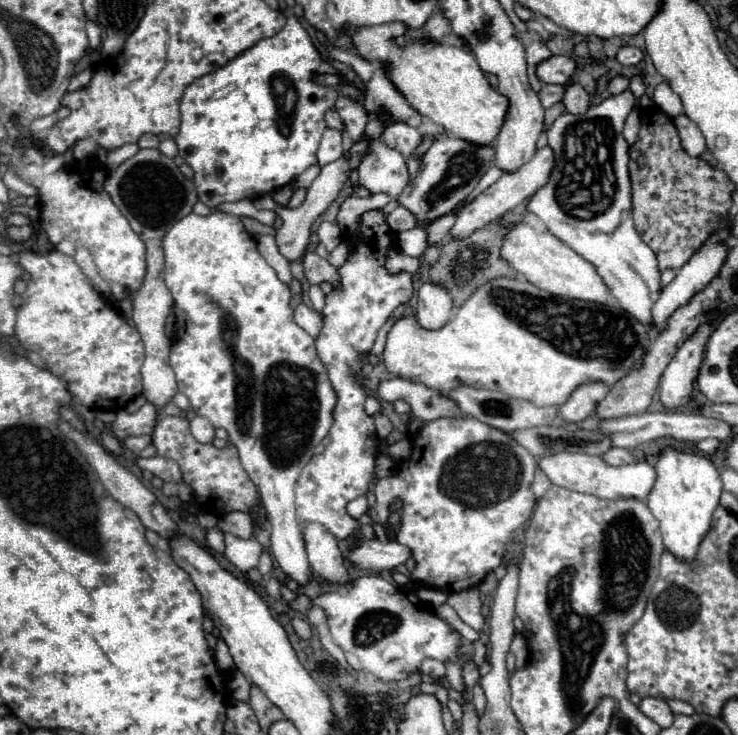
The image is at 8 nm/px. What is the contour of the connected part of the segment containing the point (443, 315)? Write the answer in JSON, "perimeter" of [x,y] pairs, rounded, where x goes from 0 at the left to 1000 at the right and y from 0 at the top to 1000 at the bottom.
{"perimeter":[[[573,384],[565,397],[565,435],[573,446],[592,449],[608,438],[614,405],[600,386]]]}

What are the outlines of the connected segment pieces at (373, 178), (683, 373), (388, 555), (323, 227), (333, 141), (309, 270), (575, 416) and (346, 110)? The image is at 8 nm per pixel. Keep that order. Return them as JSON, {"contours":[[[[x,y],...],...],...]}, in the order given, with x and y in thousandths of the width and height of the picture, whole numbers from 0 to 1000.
{"contours":[[[[505,190],[500,212],[486,223],[486,250],[500,261],[543,264],[543,256],[554,248],[549,215],[524,201],[516,190]]],[[[963,438],[944,444],[944,452],[939,452],[939,457],[928,463],[928,468],[917,476],[917,482],[901,501],[896,520],[893,520],[893,539],[896,539],[898,552],[917,555],[934,547],[939,520],[950,498],[953,476],[963,452],[966,452]]],[[[486,732],[470,751],[470,765],[478,767],[484,776],[516,778],[546,767],[554,756],[557,748],[535,735],[527,740],[516,740],[514,735]]],[[[435,302],[432,310],[430,310],[430,321],[435,327],[435,332],[449,343],[454,335],[462,332],[465,327],[465,318],[462,318],[462,310],[457,305],[449,305],[449,302]]],[[[443,174],[438,180],[438,190],[435,190],[435,199],[430,204],[430,220],[435,226],[451,220],[451,218],[459,218],[465,212],[462,207],[462,180],[454,177],[454,174]]],[[[424,340],[413,343],[411,365],[413,365],[413,378],[419,381],[419,386],[435,386],[435,384],[446,381],[454,389],[459,384],[457,367],[440,351],[432,351]]],[[[817,520],[787,522],[771,539],[771,544],[757,555],[763,571],[766,574],[785,574],[785,571],[801,566],[804,558],[806,558],[806,552],[820,541],[822,533],[825,533],[825,525],[817,522]]],[[[459,131],[454,139],[454,150],[459,152],[462,163],[467,166],[467,177],[476,185],[478,193],[489,190],[489,185],[495,185],[495,169],[500,163],[500,158],[495,158],[495,147],[486,139],[478,139],[467,131]]]]}

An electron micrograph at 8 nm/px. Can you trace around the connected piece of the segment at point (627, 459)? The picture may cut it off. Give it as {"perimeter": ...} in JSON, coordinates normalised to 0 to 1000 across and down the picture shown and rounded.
{"perimeter":[[[825,610],[825,615],[820,615],[820,620],[814,620],[814,626],[820,626],[820,631],[825,631],[825,634],[844,634],[844,631],[855,631],[860,626],[860,620],[847,610]]]}

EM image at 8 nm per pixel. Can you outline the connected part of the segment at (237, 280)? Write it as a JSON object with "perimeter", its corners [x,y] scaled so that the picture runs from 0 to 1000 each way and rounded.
{"perimeter":[[[291,286],[283,294],[267,294],[267,291],[259,288],[256,294],[245,297],[240,305],[234,305],[234,310],[224,318],[221,343],[224,343],[224,386],[232,395],[234,408],[237,408],[237,427],[243,433],[240,441],[248,441],[245,449],[240,452],[240,460],[237,460],[234,471],[232,471],[232,487],[229,487],[229,495],[237,503],[237,512],[240,512],[243,533],[256,541],[259,555],[264,558],[264,563],[283,569],[291,582],[305,582],[310,588],[310,601],[321,610],[327,634],[332,637],[332,642],[337,645],[337,650],[348,661],[348,667],[354,672],[354,683],[356,683],[356,688],[362,694],[362,705],[364,705],[364,713],[367,713],[367,754],[370,754],[370,759],[378,765],[381,776],[392,786],[397,786],[402,795],[416,795],[419,784],[421,784],[421,773],[419,773],[413,743],[411,743],[408,713],[405,713],[405,705],[402,705],[402,697],[400,697],[400,659],[402,659],[402,650],[405,650],[411,634],[421,626],[424,610],[446,590],[446,585],[451,580],[451,558],[454,558],[454,550],[457,550],[457,536],[454,536],[454,531],[451,531],[451,525],[446,520],[446,509],[440,506],[440,495],[435,495],[435,487],[430,484],[427,463],[400,441],[397,422],[392,416],[394,395],[383,384],[378,384],[378,378],[373,376],[373,367],[351,346],[348,329],[332,316],[324,294],[299,288],[299,286]]]}

